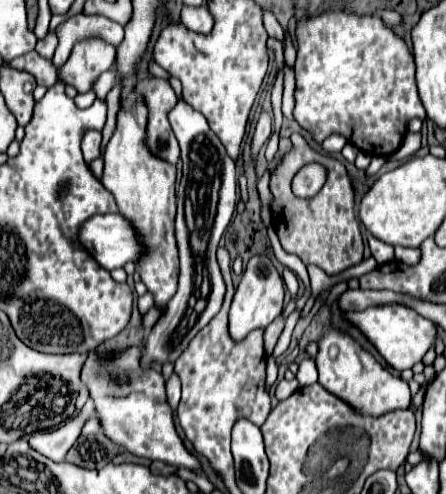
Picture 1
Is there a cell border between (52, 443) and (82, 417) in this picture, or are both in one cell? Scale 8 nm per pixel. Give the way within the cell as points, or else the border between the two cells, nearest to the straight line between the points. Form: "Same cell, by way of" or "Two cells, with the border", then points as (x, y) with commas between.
Same cell, by way of (67, 432)

